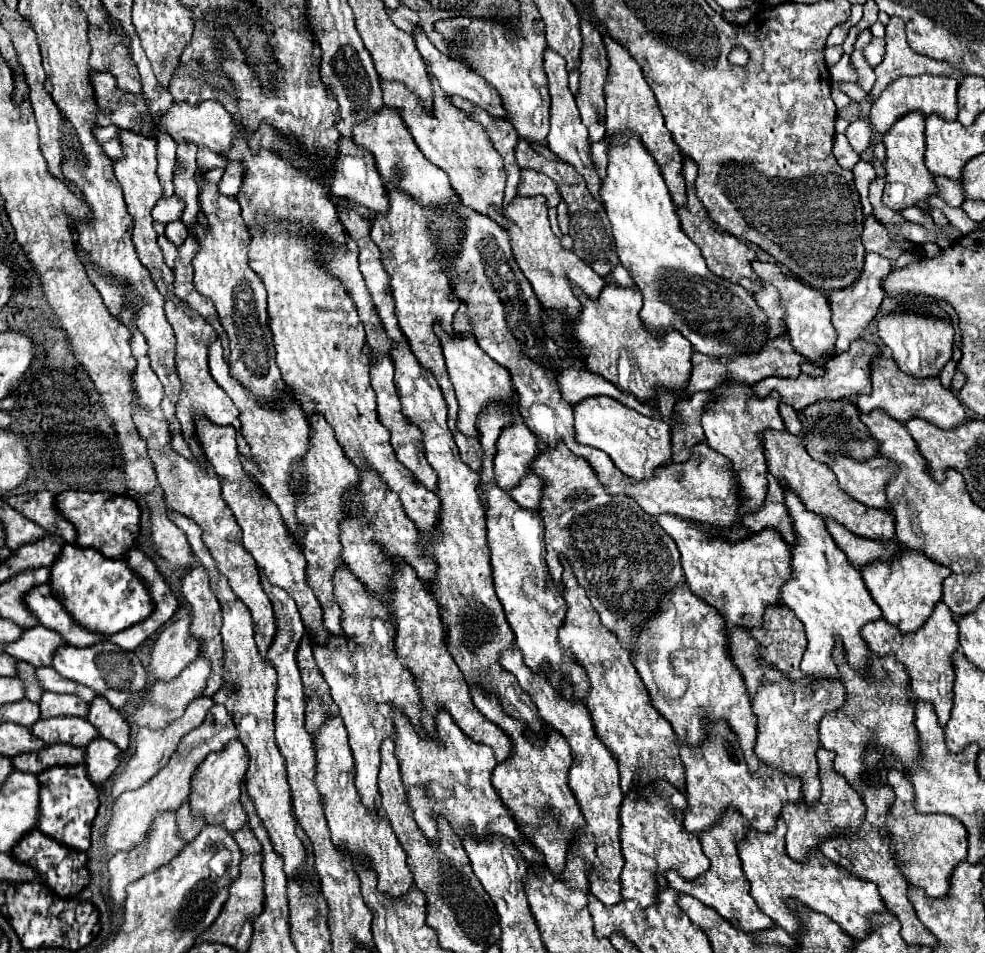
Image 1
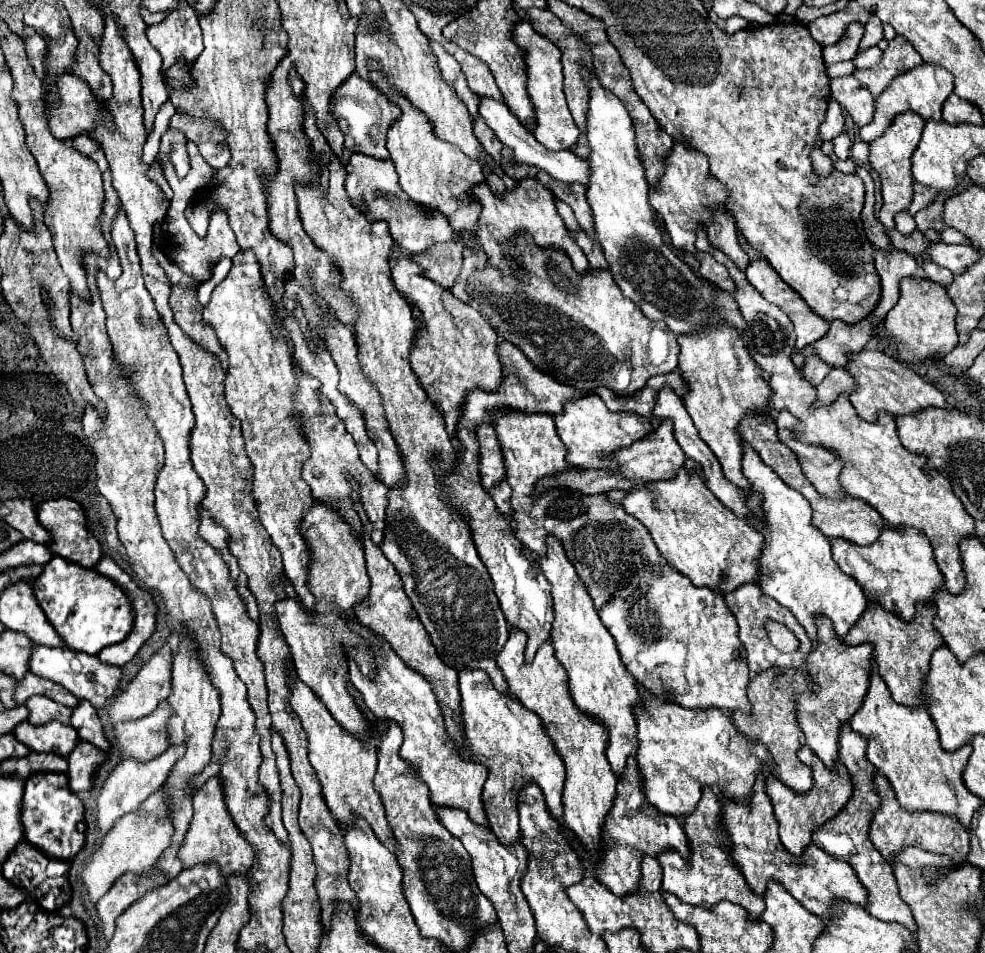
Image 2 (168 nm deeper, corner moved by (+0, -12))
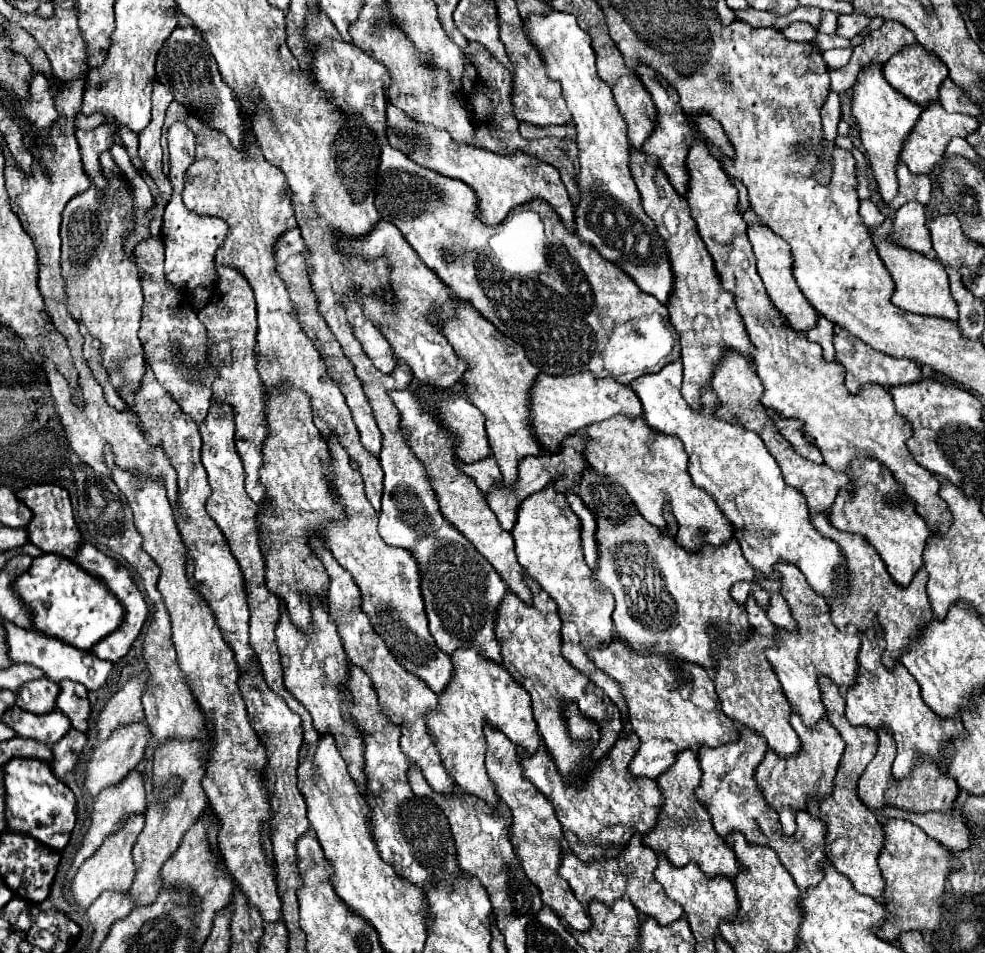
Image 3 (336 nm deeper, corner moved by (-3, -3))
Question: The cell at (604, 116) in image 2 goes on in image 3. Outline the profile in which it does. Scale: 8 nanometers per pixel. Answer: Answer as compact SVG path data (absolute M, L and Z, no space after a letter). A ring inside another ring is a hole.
M553 9L549 13L529 15L523 21L523 29L531 45L539 51L547 77L561 83L563 99L577 129L579 203L575 205L575 233L591 243L605 259L617 263L641 291L657 297L665 305L673 289L667 249L655 231L655 223L641 207L641 197L629 171L631 147L627 125L619 115L609 85L597 75L591 37L577 25L575 15Z

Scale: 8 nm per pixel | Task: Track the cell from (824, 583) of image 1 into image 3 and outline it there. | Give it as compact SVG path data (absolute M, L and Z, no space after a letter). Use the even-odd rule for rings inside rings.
M675 361L671 365L665 365L659 373L637 377L631 383L631 389L637 393L637 397L643 403L643 417L645 417L647 425L661 433L677 435L683 441L685 453L689 455L687 471L689 471L695 487L703 489L717 503L717 507L723 511L723 515L729 519L729 523L735 529L735 539L739 541L749 565L753 565L757 571L765 573L771 579L779 579L781 575L773 569L773 565L779 561L795 563L805 573L809 585L817 593L821 593L823 597L835 595L839 591L839 585L845 585L845 581L837 581L837 577L835 577L835 575L843 575L843 571L837 571L837 569L843 569L843 563L841 563L843 553L841 553L839 545L835 541L823 537L811 525L805 497L783 481L781 469L773 461L771 453L767 453L767 447L763 445L763 441L753 431L745 429L741 423L731 423L731 421L719 419L715 415L715 411L719 409L719 399L715 397L715 391L711 387L703 387L701 407L693 409L681 395L681 377L683 377L681 361Z

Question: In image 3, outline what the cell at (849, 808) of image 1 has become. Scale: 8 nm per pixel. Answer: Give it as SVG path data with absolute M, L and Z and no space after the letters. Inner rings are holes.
M793 712L790 724L801 739L801 751L797 755L785 759L769 749L763 757L763 761L755 769L755 781L757 781L759 789L763 791L767 805L771 805L771 809L775 809L781 815L779 823L781 823L785 835L795 833L795 811L805 809L809 797L831 793L833 777L837 773L837 767L839 767L839 761L841 761L841 755L845 749L845 741L825 719L819 725L815 725L815 729L807 729L803 725L803 721L799 721L799 713Z

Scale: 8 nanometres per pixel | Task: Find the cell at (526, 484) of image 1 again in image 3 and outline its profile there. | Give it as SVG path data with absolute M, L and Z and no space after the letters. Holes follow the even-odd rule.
M491 455L485 457L483 461L477 461L477 463L457 461L457 467L459 467L465 475L469 475L483 493L489 493L489 489L491 489L495 483L501 483L499 465L497 465L497 461L495 461Z

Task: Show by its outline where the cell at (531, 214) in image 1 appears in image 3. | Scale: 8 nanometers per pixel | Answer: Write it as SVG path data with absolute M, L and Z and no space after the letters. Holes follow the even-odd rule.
M387 103L387 143L393 149L401 149L407 157L411 157L411 161L471 185L479 197L481 221L487 225L501 223L513 207L527 203L535 197L541 197L559 213L561 221L567 225L569 231L575 229L573 203L567 195L565 185L559 179L559 171L553 165L539 161L537 157L533 159L523 151L501 155L483 147L459 145L451 141L449 133L443 133L441 129L431 129L431 125L419 125L417 121L411 121L401 109L395 109L395 105L391 103Z

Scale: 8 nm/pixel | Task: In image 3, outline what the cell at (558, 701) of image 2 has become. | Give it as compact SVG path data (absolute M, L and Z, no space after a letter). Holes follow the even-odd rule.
M527 575L527 583L531 585L531 593L533 593L531 605L523 603L519 597L507 591L507 595L503 597L495 613L495 637L501 645L503 667L531 695L531 705L533 705L537 727L539 727L539 735L543 737L559 771L567 777L569 783L581 781L585 773L609 753L615 739L619 737L623 729L621 711L603 693L603 689L595 687L583 673L579 673L575 667L571 667L569 661L563 659L561 655L561 619L559 619L555 601L529 575ZM571 699L579 705L579 711L585 717L593 719L601 727L601 741L597 745L589 747L585 743L571 741L567 723L563 719L563 707Z

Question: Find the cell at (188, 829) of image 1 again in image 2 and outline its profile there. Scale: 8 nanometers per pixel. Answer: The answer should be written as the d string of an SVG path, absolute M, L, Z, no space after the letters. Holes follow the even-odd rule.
M178 642L178 650L174 654L174 670L172 670L172 696L168 698L168 702L172 704L176 716L168 720L168 732L172 738L172 744L178 742L186 742L186 754L184 758L174 766L174 770L170 772L164 788L168 792L168 800L172 804L172 822L174 822L174 836L172 836L172 844L170 848L160 856L158 860L158 868L164 870L168 874L168 878L174 878L180 874L182 866L180 860L176 860L176 852L180 850L184 836L188 832L190 820L192 820L192 798L186 794L188 790L188 778L198 774L210 760L212 756L212 738L214 738L214 728L220 716L220 692L212 686L212 680L208 678L208 674L204 674L204 666L200 666L200 654L196 654L196 650L192 650L192 642Z

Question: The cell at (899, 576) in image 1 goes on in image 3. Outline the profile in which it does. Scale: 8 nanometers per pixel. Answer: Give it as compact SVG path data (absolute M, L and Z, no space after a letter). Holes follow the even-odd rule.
M877 459L851 461L849 475L851 485L839 491L831 507L831 525L839 531L863 535L885 561L891 577L903 587L909 585L917 569L923 567L923 547L931 529L923 517L919 517L915 503L903 493L895 477Z

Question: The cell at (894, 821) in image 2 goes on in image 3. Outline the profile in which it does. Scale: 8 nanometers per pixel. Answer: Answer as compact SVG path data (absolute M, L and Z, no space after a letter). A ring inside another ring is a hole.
M879 729L877 737L879 737L877 753L859 777L859 785L857 785L859 799L873 811L879 811L885 805L893 805L893 807L901 807L905 811L915 811L915 813L927 813L927 811L949 813L959 793L957 783L947 773L943 773L937 765L931 765L931 761L923 761L923 765L919 765L919 769L915 769L915 773L911 773L907 781L895 781L891 773L895 741L891 741L891 733L887 733L887 729Z

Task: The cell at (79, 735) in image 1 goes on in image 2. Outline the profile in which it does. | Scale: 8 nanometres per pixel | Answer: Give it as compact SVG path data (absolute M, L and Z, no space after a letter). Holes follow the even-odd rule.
M22 722L16 726L14 736L34 752L54 752L60 756L68 756L72 752L72 746L76 746L78 742L76 730L60 722L50 722L44 726Z

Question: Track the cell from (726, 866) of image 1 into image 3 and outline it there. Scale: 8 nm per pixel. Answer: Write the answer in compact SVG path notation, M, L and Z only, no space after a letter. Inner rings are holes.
M687 749L679 753L675 765L671 765L671 769L667 769L667 773L663 773L663 777L659 777L657 781L665 801L659 811L659 821L655 829L643 835L643 843L655 851L663 851L675 867L683 867L689 861L695 861L709 877L715 875L735 877L735 873L739 873L741 867L737 863L733 849L723 841L723 837L715 833L709 813L695 797L695 789L699 787L699 783L701 783L701 767L697 761L697 753Z

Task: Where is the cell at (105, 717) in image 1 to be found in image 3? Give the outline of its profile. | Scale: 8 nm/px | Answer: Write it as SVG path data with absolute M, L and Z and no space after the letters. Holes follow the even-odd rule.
M61 681L59 683L59 697L55 707L69 717L71 727L79 731L87 731L89 727L90 704L87 699L87 689L73 681Z

